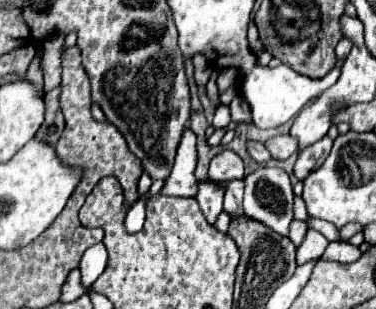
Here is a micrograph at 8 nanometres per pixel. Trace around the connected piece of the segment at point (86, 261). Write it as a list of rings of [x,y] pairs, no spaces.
[[[95,243],[83,253],[81,263],[79,263],[83,285],[89,287],[91,283],[95,283],[95,279],[105,271],[105,265],[107,265],[107,251],[103,243]]]

